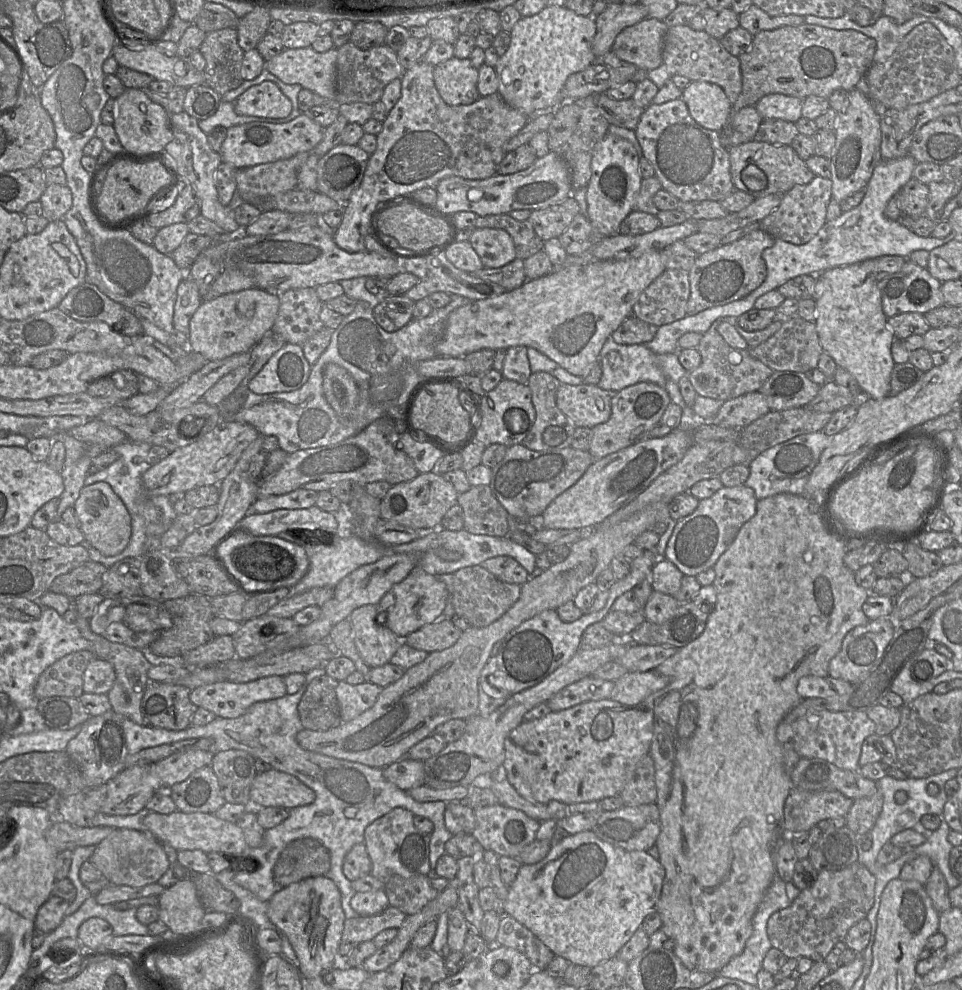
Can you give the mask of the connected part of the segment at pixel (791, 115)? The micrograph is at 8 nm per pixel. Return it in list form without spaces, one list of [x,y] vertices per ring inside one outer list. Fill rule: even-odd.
[[[767,94],[755,108],[762,119],[780,119],[796,123],[802,117],[803,100],[783,94]]]

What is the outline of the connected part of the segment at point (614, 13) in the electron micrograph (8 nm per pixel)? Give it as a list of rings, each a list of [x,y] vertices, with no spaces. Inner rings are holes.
[[[608,2],[604,11],[594,17],[596,34],[592,43],[595,61],[601,61],[612,47],[617,35],[627,27],[646,18],[646,10],[640,4],[618,4]]]

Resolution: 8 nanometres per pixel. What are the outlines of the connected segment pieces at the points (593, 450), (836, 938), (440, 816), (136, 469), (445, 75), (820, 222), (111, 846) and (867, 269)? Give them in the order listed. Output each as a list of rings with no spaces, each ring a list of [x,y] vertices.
[[[640,382],[612,393],[611,416],[607,422],[591,428],[592,438],[588,452],[597,460],[639,441],[639,437],[650,431],[660,420],[670,403],[671,398],[666,389],[652,382]]]
[[[856,861],[839,871],[820,871],[814,884],[801,890],[787,908],[773,913],[767,921],[767,935],[773,948],[780,950],[788,959],[806,957],[824,961],[834,946],[843,942],[848,931],[860,920],[866,919],[875,902],[876,876]]]
[[[324,667],[315,668],[305,674],[306,681],[296,693],[257,702],[237,718],[216,717],[206,725],[190,725],[184,730],[167,730],[150,725],[138,725],[128,718],[124,718],[121,727],[129,754],[181,740],[210,738],[214,741],[213,753],[230,749],[246,751],[254,758],[260,758],[267,762],[273,769],[293,775],[310,787],[316,795],[314,802],[290,809],[289,816],[283,822],[265,830],[261,846],[246,847],[241,860],[246,859],[250,862],[237,863],[238,866],[234,870],[234,881],[251,891],[260,900],[269,901],[275,893],[284,888],[273,878],[273,868],[281,851],[293,840],[306,837],[314,838],[329,850],[330,869],[324,876],[331,879],[338,887],[345,917],[353,918],[353,909],[350,905],[353,891],[343,873],[343,862],[354,845],[364,842],[364,832],[368,825],[396,807],[405,808],[414,815],[432,821],[434,828],[430,833],[429,843],[431,871],[437,860],[446,854],[445,844],[452,837],[452,833],[444,821],[444,813],[448,805],[446,802],[416,801],[407,791],[403,791],[388,781],[383,775],[383,768],[326,756],[306,750],[299,745],[296,736],[304,727],[299,717],[298,704],[308,684],[314,678],[325,674]]]
[[[127,440],[113,446],[109,451],[117,454],[117,459],[107,468],[94,474],[89,474],[85,479],[85,485],[96,482],[108,483],[119,496],[131,515],[132,534],[127,547],[115,556],[104,556],[96,549],[88,545],[90,561],[105,565],[107,568],[116,562],[130,557],[142,557],[146,553],[146,540],[150,536],[160,538],[170,527],[177,515],[169,496],[150,496],[142,483],[143,473],[155,464],[150,464],[143,459],[149,455],[150,443]]]
[[[454,56],[434,66],[433,77],[439,95],[450,106],[469,105],[481,97],[477,89],[478,69],[471,65],[469,59]]]
[[[815,176],[814,179],[803,185],[796,185],[781,196],[779,206],[761,220],[762,230],[795,245],[809,242],[827,222],[827,206],[832,199],[832,181]]]
[[[117,828],[94,847],[89,861],[100,870],[110,884],[131,887],[156,883],[170,867],[163,844],[149,832]]]
[[[866,260],[818,274],[813,298],[816,303],[814,323],[823,351],[858,381],[867,397],[882,399],[890,394],[891,372],[895,365],[891,347],[896,338],[883,312],[873,270],[874,260]]]

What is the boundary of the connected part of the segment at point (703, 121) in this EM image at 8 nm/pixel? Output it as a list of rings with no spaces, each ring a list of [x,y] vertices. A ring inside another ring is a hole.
[[[692,81],[682,90],[681,99],[686,103],[692,119],[703,128],[720,132],[729,125],[732,104],[720,86]]]

